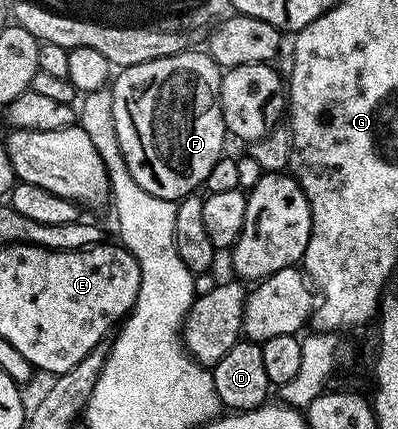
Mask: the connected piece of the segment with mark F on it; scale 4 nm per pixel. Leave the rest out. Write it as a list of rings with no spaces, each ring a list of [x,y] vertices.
[[[187,50],[168,58],[156,58],[152,62],[140,62],[140,66],[128,66],[121,69],[112,80],[112,91],[114,93],[114,97],[112,98],[112,114],[116,122],[116,138],[120,138],[122,157],[132,174],[132,178],[136,178],[136,182],[140,186],[144,186],[144,190],[148,190],[148,194],[152,194],[156,198],[164,198],[165,200],[173,200],[175,202],[181,200],[184,196],[197,193],[205,185],[208,174],[212,171],[212,166],[216,166],[216,162],[223,156],[225,148],[222,147],[225,146],[226,140],[228,141],[226,123],[222,117],[220,102],[218,101],[223,69],[219,68],[218,63],[211,58],[209,51],[194,51]]]

